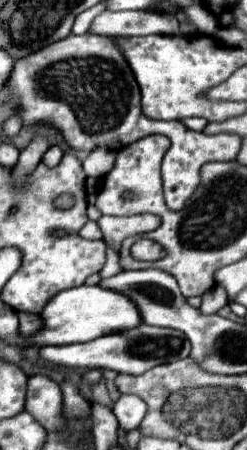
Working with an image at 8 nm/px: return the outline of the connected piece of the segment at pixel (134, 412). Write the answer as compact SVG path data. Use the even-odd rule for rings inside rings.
M121 394L121 398L113 404L113 414L117 416L119 426L125 432L135 430L141 424L145 412L147 412L147 404L131 394Z

